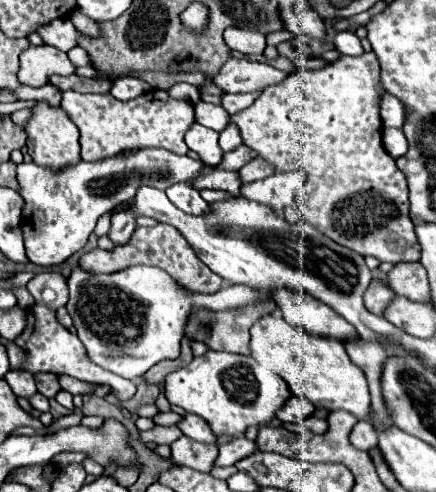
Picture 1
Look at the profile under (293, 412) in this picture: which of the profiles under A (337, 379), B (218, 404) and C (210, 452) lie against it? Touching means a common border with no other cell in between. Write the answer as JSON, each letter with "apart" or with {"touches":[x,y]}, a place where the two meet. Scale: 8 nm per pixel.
{"A":{"touches":[305,398]},"B":{"touches":[282,405]},"C":"apart"}

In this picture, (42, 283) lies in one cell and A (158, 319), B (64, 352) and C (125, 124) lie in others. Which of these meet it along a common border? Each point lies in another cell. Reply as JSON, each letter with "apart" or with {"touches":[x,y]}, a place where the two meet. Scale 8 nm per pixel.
{"A":{"touches":[68,292]},"B":{"touches":[46,306]},"C":"apart"}

